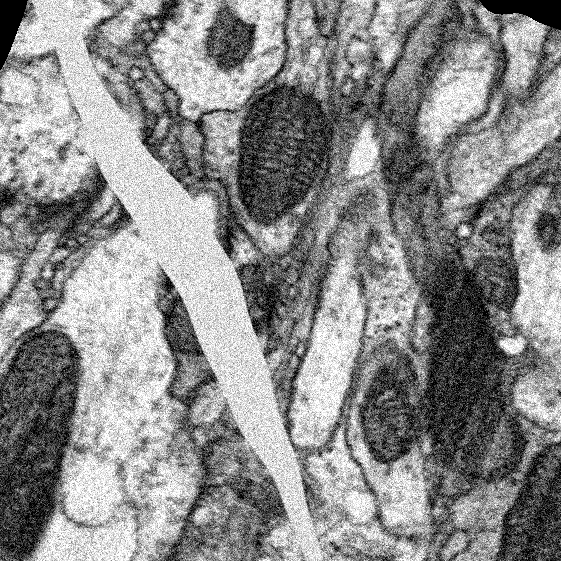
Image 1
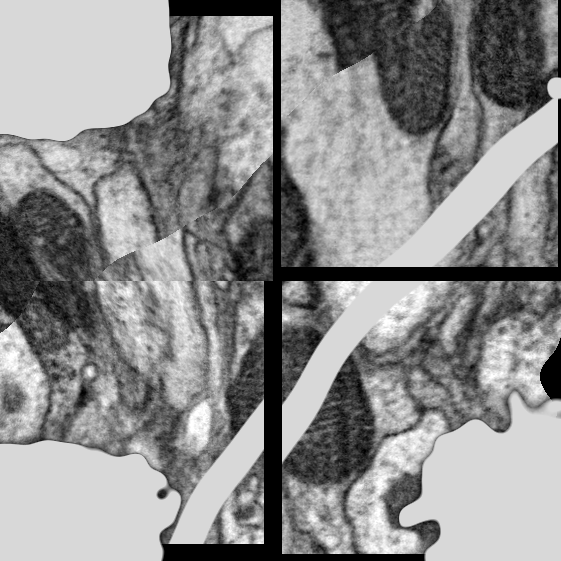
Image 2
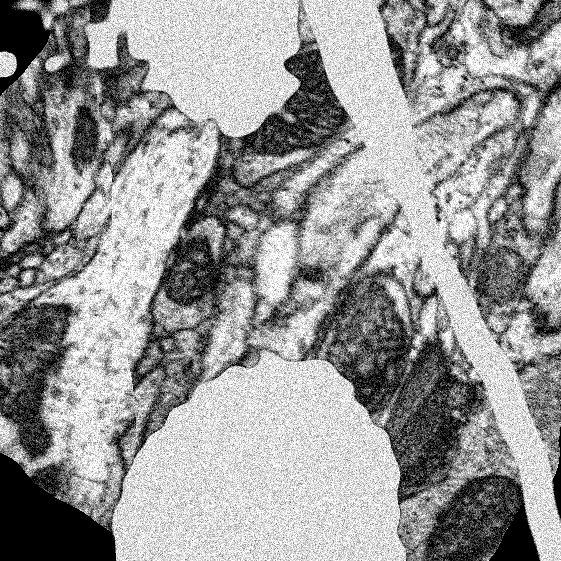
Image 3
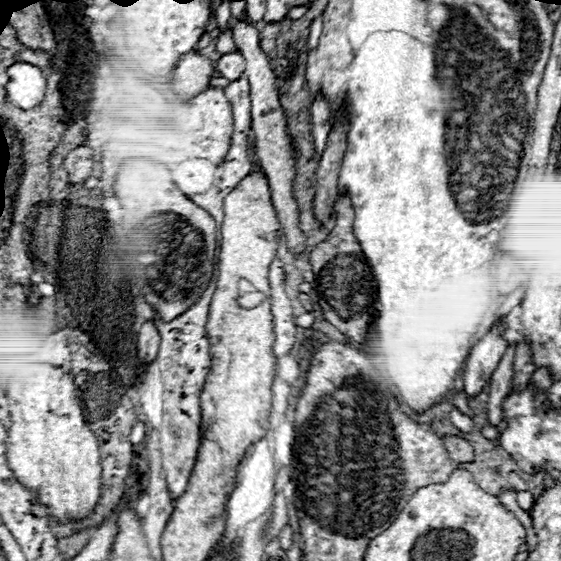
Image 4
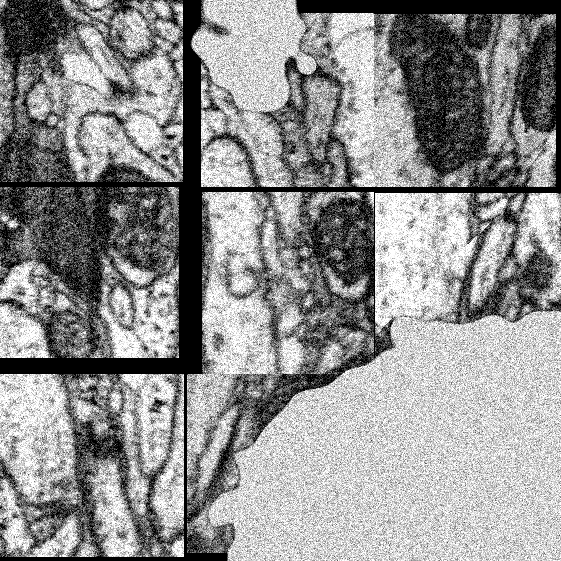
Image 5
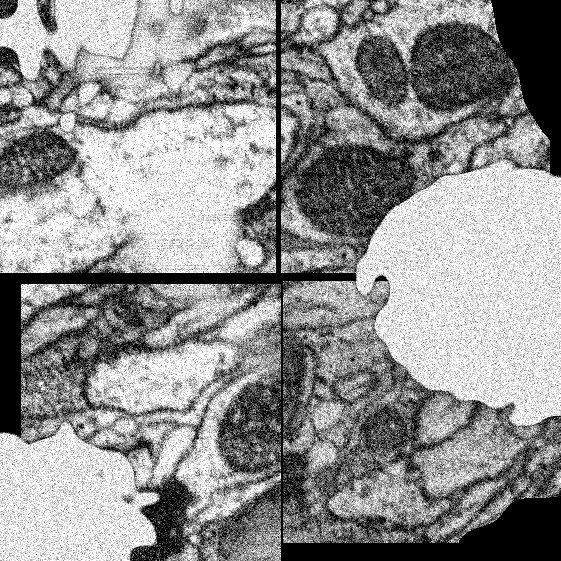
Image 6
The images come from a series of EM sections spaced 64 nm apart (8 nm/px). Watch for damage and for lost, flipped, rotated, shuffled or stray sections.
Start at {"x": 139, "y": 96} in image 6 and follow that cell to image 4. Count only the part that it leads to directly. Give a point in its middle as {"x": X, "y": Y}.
{"x": 484, "y": 357}

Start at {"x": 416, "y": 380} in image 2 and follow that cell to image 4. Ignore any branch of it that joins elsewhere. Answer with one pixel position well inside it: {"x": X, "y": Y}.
{"x": 460, "y": 451}

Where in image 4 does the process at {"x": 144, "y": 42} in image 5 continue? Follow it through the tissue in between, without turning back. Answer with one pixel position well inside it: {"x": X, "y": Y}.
{"x": 191, "y": 75}

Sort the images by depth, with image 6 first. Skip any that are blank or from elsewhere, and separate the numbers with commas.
6, 3, 5, 4, 2, 1

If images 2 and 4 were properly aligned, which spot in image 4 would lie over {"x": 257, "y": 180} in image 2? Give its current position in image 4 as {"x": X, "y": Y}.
{"x": 342, "y": 224}

